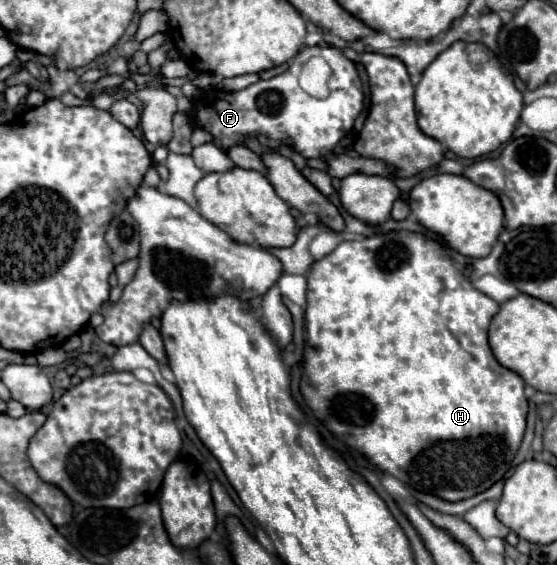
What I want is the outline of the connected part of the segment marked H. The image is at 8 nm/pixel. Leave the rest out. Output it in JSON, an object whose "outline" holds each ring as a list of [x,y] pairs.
{"outline":[[[388,232],[388,234],[372,234],[362,240],[344,240],[330,254],[316,260],[308,272],[308,306],[306,306],[306,356],[304,356],[304,372],[308,378],[303,378],[300,391],[307,406],[312,408],[316,418],[324,422],[336,436],[346,440],[352,448],[362,452],[378,470],[384,470],[408,484],[410,488],[426,494],[434,494],[438,498],[456,502],[470,498],[478,492],[488,490],[494,482],[502,480],[508,472],[526,428],[526,412],[528,400],[524,396],[524,380],[502,368],[492,350],[488,346],[488,326],[492,316],[498,312],[498,304],[476,290],[472,282],[456,270],[454,262],[448,258],[444,246],[424,234],[416,232]]]}

